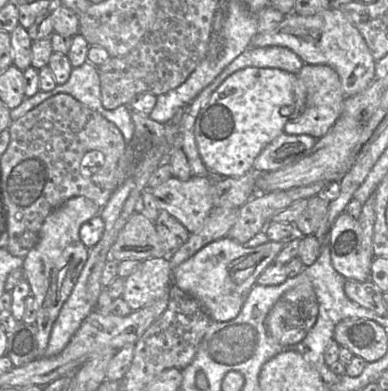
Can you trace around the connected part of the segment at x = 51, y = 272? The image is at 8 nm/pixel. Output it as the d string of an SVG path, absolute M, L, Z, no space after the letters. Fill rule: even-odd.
M77 196L67 200L45 219L39 239L35 246L23 258L23 278L31 288L36 311L35 326L38 331L39 353L44 356L50 333L59 312L71 294L79 275L87 262L89 248L80 239L81 226L100 214L99 207L92 200Z

